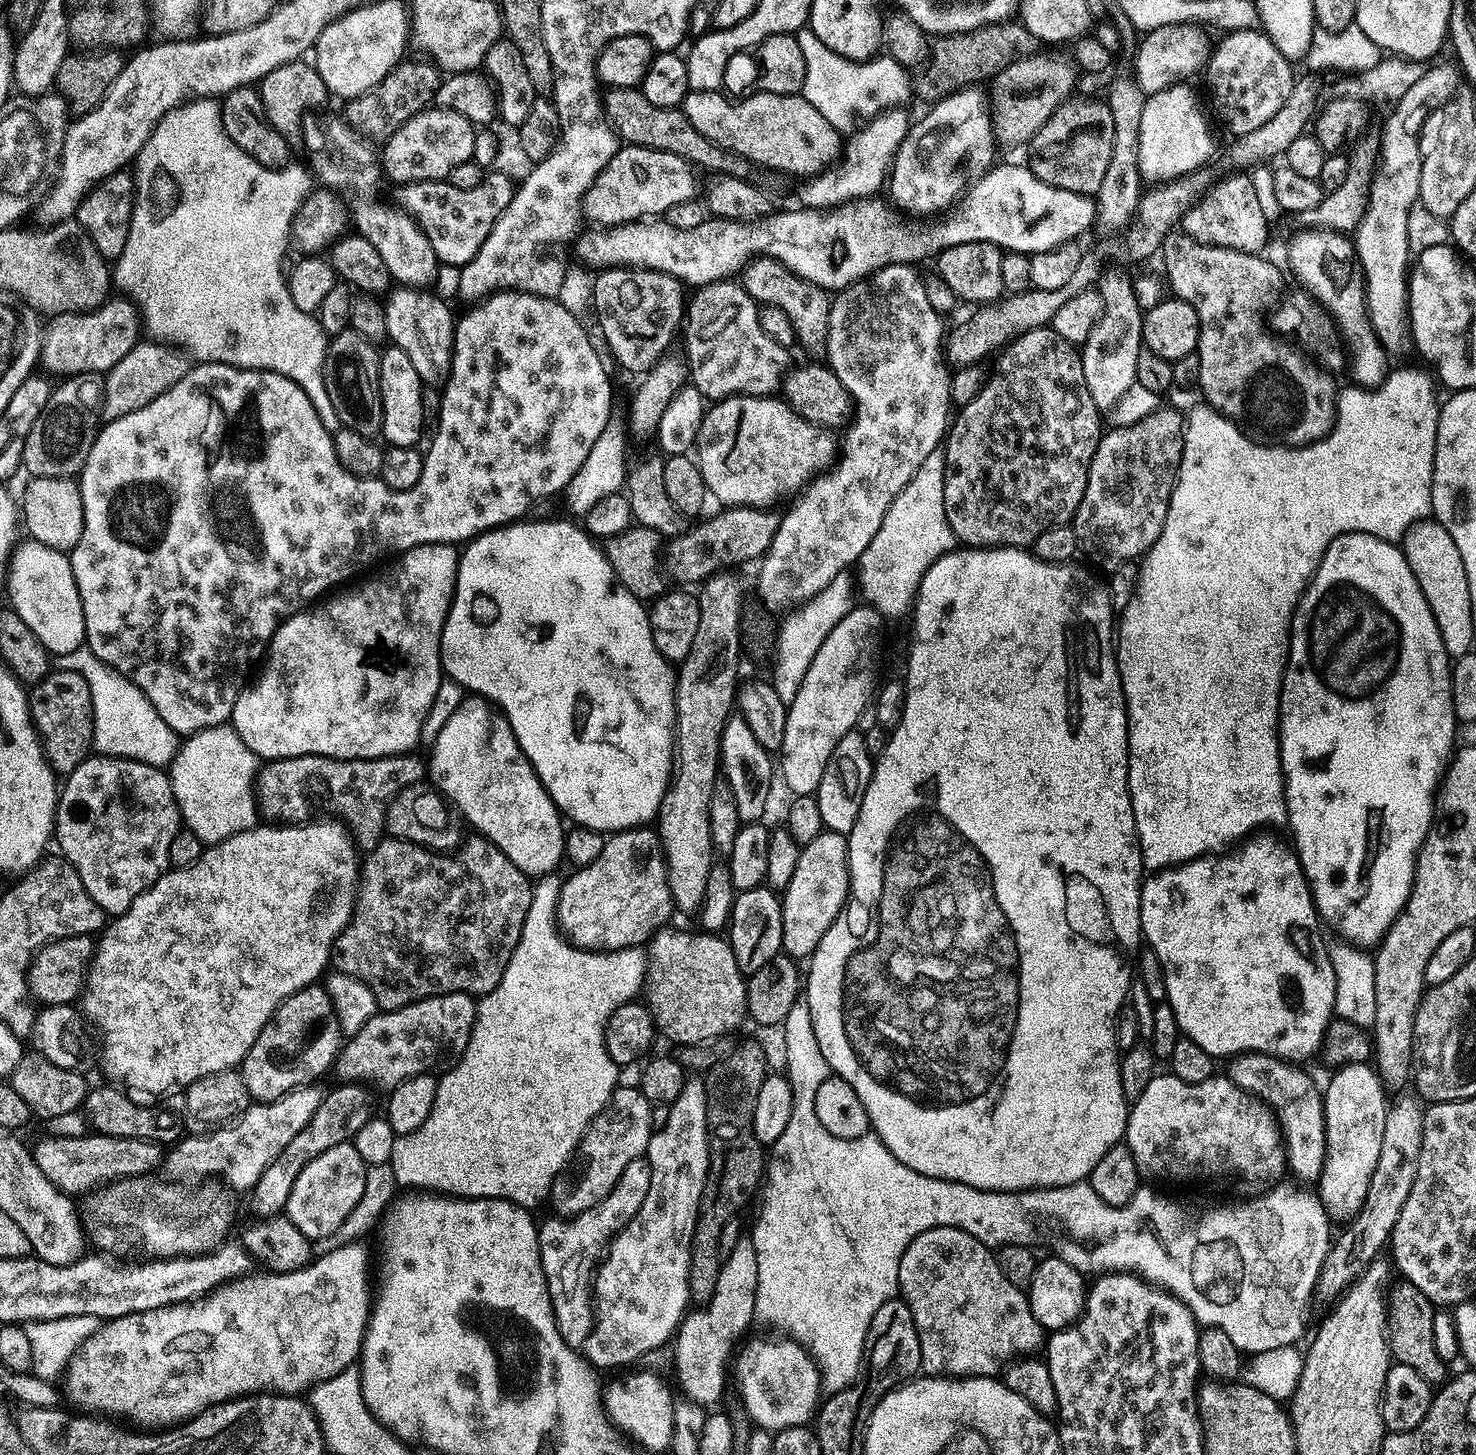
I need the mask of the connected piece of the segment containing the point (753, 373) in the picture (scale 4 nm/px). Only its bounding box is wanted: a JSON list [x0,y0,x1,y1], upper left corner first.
[686,282,789,402]

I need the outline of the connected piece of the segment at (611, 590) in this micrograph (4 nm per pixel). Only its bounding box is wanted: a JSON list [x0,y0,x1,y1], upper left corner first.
[440,520,676,834]

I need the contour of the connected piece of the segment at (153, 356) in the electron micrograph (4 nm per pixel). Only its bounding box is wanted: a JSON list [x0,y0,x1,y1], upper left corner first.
[98,340,187,423]

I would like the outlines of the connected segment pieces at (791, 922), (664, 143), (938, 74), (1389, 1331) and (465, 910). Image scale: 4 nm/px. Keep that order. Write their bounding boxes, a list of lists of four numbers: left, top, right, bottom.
[[782,830,849,958],[605,88,750,178],[914,22,1042,102],[1386,1279,1446,1385],[330,834,534,1012]]

